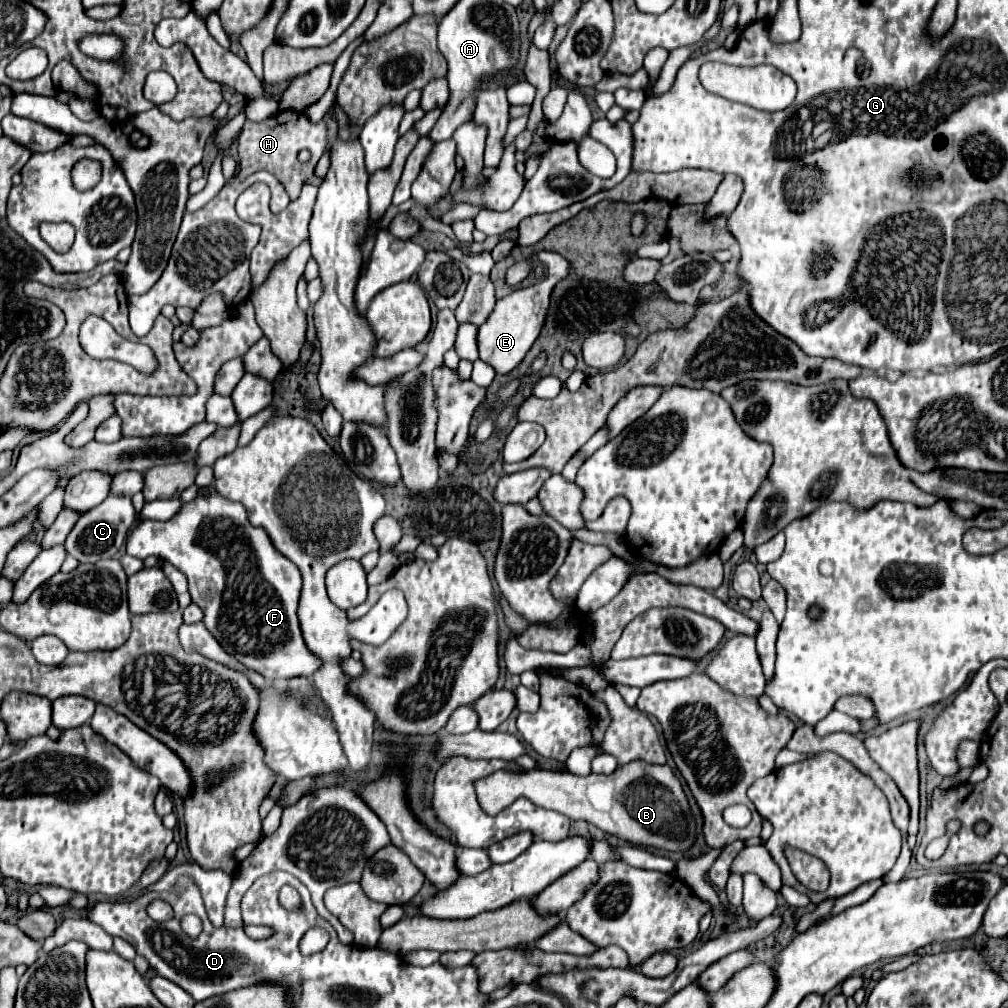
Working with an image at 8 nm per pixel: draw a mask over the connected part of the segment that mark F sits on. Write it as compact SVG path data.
M213 485L207 489L207 493L199 493L193 501L185 503L169 521L139 521L127 539L125 553L137 559L151 555L175 565L189 581L193 603L207 615L203 619L205 627L223 645L223 649L247 669L261 673L269 681L285 681L301 675L311 677L321 661L305 647L297 621L295 597L299 597L301 591L299 569L289 559L281 557L277 549L273 549L265 529L249 523L241 503L221 497Z

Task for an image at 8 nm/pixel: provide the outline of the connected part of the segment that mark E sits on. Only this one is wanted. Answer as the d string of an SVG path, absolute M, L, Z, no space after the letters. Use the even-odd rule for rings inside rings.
M541 251L531 261L521 261L517 265L513 265L507 271L507 277L505 277L507 283L515 285L515 283L523 281L531 273L531 263L543 263L545 265L545 277L539 283L535 283L535 285L531 285L527 289L517 289L517 291L505 295L503 299L499 299L497 305L495 305L495 309L493 309L493 313L483 323L483 327L479 327L479 333L477 333L479 357L485 363L489 363L501 375L509 373L511 369L515 369L523 361L523 357L527 355L527 351L531 349L531 345L535 343L535 339L539 337L539 333L541 333L541 329L545 325L551 291L553 291L553 287L559 281L563 281L569 275L569 269L571 269L571 265L559 253Z

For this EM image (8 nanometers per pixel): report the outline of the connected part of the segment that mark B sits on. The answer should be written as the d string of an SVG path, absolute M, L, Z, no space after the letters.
M631 761L629 765L619 765L611 775L591 773L585 777L575 775L571 771L545 771L545 769L531 769L523 775L515 775L509 771L497 771L491 777L477 781L475 791L479 797L481 809L485 809L485 813L489 813L489 815L501 813L517 797L527 797L539 807L559 811L573 821L577 821L577 819L587 821L587 823L599 827L601 831L615 835L615 837L623 839L625 843L631 843L637 847L653 847L653 849L687 855L691 851L691 847L695 845L695 837L697 837L697 821L693 817L689 799L683 793L681 781L675 777L675 773L669 765L649 765L647 761Z

